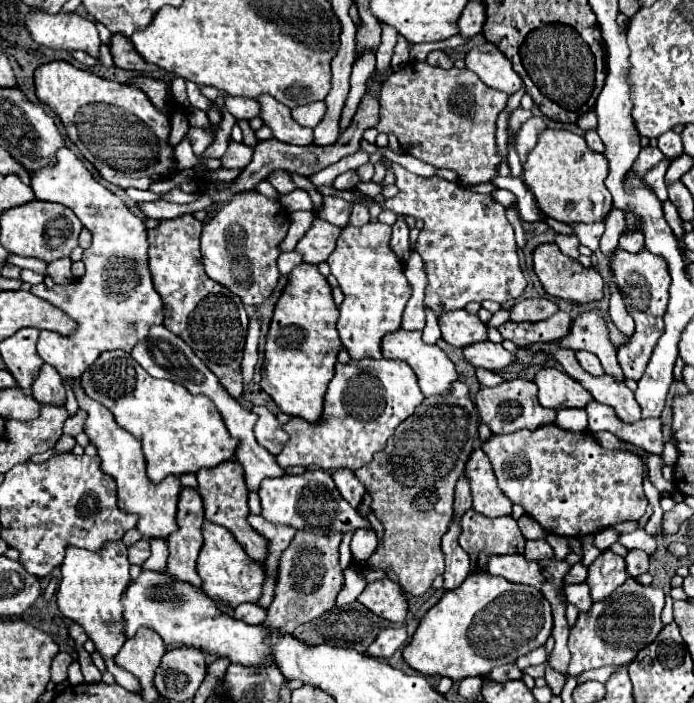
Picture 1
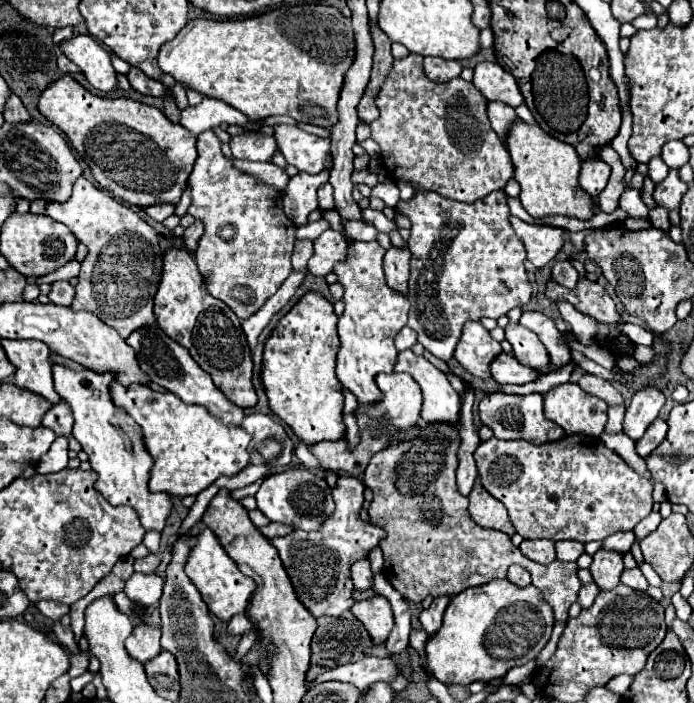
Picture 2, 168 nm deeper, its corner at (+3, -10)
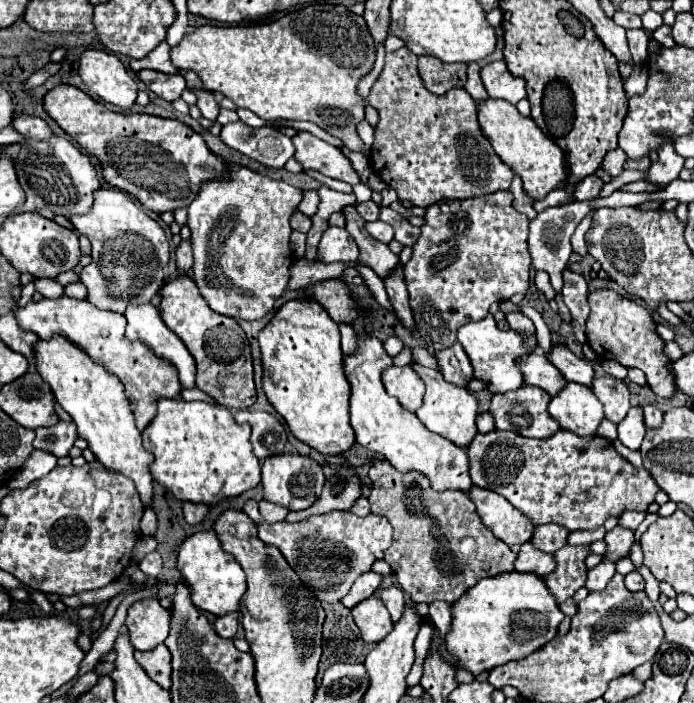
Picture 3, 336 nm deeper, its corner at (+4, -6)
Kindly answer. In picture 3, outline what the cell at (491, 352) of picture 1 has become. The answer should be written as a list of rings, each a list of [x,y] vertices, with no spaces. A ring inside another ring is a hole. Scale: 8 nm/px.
[[[540,346],[534,352],[518,358],[516,366],[518,366],[518,370],[524,376],[524,384],[538,386],[544,392],[548,392],[550,396],[558,394],[558,390],[562,390],[562,386],[566,384],[566,380],[558,372],[558,368],[552,366],[546,360],[546,356],[544,356],[544,352],[542,352]]]

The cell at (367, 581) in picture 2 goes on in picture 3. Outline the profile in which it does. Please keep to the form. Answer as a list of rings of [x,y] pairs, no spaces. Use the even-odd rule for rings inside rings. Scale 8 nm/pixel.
[[[372,570],[360,574],[360,578],[356,578],[354,586],[350,588],[350,592],[344,596],[342,604],[344,604],[346,608],[352,608],[352,606],[356,606],[358,602],[370,598],[370,596],[374,594],[374,590],[380,586],[380,582],[382,582],[382,576],[376,574],[376,572],[372,572]]]

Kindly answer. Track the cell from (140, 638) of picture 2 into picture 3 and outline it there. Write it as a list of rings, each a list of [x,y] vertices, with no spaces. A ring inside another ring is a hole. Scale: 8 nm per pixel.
[[[156,598],[132,604],[126,616],[130,644],[136,650],[154,650],[158,644],[166,640],[168,622],[170,612],[162,608]]]

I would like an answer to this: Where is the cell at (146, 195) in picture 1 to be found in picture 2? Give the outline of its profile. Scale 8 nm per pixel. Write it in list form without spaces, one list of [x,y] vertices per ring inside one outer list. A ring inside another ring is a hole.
[[[157,204],[157,206],[145,208],[145,212],[147,212],[153,220],[157,220],[157,222],[163,222],[165,218],[169,218],[169,216],[173,214],[173,210],[175,210],[173,204]]]

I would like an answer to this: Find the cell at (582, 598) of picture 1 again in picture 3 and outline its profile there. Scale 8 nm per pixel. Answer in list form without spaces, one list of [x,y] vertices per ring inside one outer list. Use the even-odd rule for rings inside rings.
[[[600,562],[596,568],[588,570],[588,578],[584,588],[588,592],[596,592],[596,590],[604,590],[604,586],[610,582],[610,578],[614,576],[616,566],[612,562]]]

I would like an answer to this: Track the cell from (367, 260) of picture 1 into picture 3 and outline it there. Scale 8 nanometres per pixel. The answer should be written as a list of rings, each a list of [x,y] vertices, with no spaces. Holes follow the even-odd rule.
[[[356,332],[358,346],[352,354],[344,354],[342,366],[344,374],[350,382],[352,396],[350,396],[350,422],[356,432],[356,442],[364,448],[380,454],[400,472],[420,470],[430,478],[434,490],[464,490],[468,492],[472,486],[470,480],[470,466],[466,450],[456,446],[454,442],[444,440],[440,434],[426,430],[426,426],[418,420],[416,414],[404,410],[396,398],[388,396],[380,374],[384,368],[392,366],[392,358],[384,350],[384,342],[376,338],[372,332]]]

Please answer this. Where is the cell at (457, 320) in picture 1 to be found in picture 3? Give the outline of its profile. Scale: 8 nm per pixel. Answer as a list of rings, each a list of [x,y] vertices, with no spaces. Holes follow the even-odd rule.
[[[488,314],[488,318],[478,320],[478,322],[468,322],[464,326],[460,326],[458,330],[458,342],[462,344],[464,352],[470,358],[470,364],[474,368],[474,378],[488,382],[488,390],[492,394],[496,392],[508,392],[508,390],[516,390],[522,382],[522,374],[520,370],[516,370],[516,358],[532,352],[536,348],[536,338],[522,338],[520,334],[516,334],[514,330],[502,332],[496,322],[494,316]]]

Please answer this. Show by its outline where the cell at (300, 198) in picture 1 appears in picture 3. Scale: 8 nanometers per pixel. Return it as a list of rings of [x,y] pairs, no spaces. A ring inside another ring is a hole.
[[[308,190],[302,198],[302,202],[298,204],[298,210],[306,216],[314,216],[316,214],[316,208],[318,208],[318,194],[314,190]]]

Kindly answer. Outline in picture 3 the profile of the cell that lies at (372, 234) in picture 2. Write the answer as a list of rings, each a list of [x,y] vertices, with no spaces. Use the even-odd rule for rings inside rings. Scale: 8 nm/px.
[[[380,220],[366,222],[366,230],[368,230],[370,236],[374,236],[376,240],[380,240],[380,242],[384,242],[384,244],[388,244],[388,242],[394,238],[392,226],[388,226],[386,222],[380,222]]]

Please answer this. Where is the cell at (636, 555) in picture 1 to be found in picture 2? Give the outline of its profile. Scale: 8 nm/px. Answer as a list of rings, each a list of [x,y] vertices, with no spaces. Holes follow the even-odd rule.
[[[633,568],[633,570],[625,570],[623,576],[621,576],[621,582],[633,590],[647,590],[649,584],[643,576],[643,572],[639,568]]]

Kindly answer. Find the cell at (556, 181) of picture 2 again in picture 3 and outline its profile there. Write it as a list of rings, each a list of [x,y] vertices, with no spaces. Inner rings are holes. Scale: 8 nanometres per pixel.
[[[486,100],[478,104],[478,120],[482,126],[484,136],[490,140],[496,154],[502,158],[504,164],[508,164],[514,174],[518,174],[524,182],[524,192],[532,200],[542,200],[548,192],[566,186],[568,182],[568,164],[564,150],[552,142],[532,118],[522,116],[516,106],[504,102],[504,100]]]

